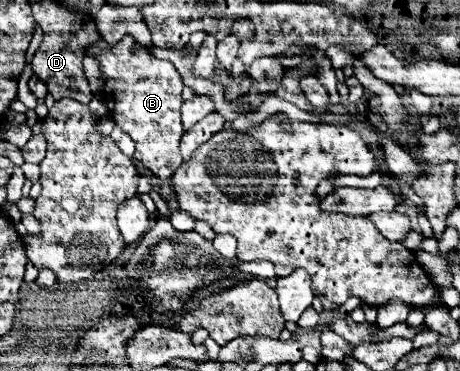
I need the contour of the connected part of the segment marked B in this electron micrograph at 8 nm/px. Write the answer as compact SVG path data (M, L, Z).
M100 36L92 46L88 46L86 58L94 58L98 62L98 66L100 66L100 74L102 74L102 82L104 82L104 92L102 94L104 94L104 102L106 102L106 106L110 110L112 120L126 134L130 134L130 138L136 142L134 160L138 160L154 176L158 176L162 180L168 180L174 174L176 166L182 164L182 156L180 156L178 146L180 146L180 138L184 134L182 122L180 122L182 78L180 78L178 70L174 68L174 64L168 62L168 60L158 60L142 44L138 44L132 36L124 36L116 44L108 44Z

